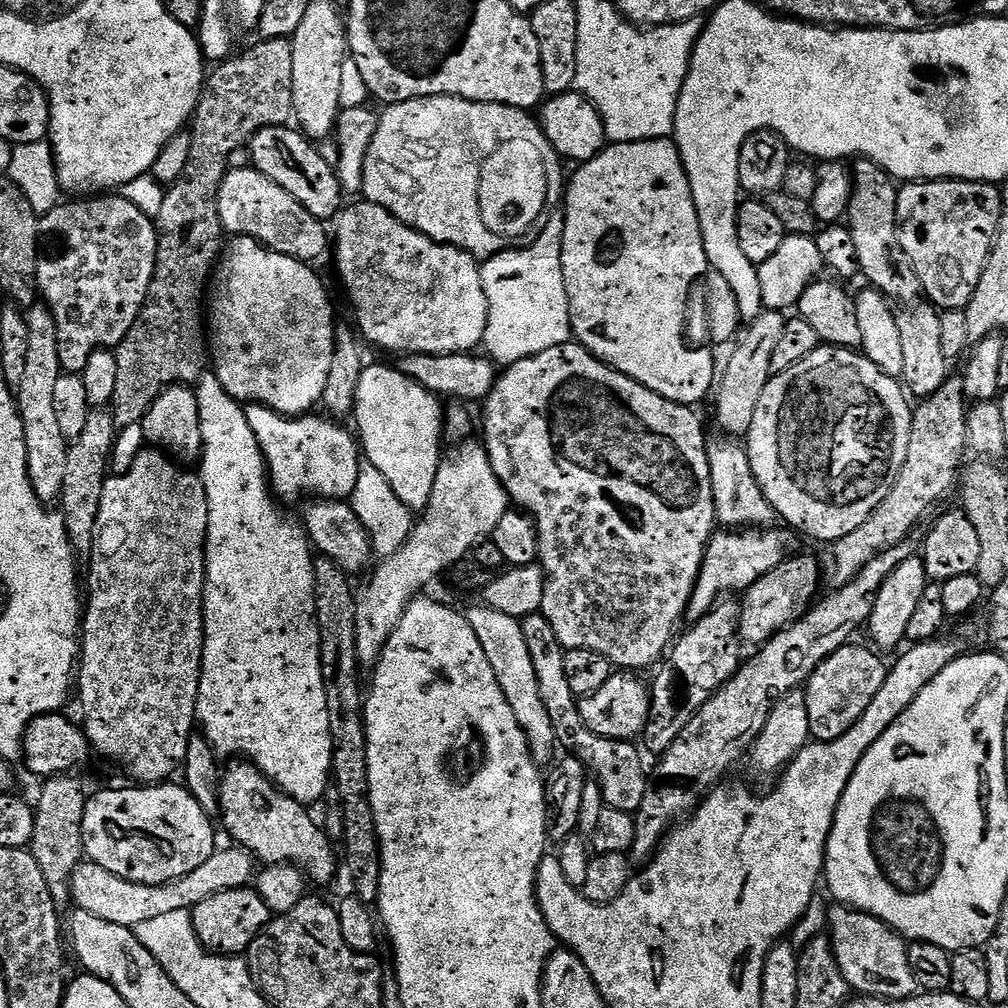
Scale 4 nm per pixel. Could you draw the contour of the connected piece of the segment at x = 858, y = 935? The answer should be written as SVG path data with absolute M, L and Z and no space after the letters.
M847 906L833 907L827 913L827 927L830 929L832 953L838 962L838 970L842 970L842 978L846 978L853 993L882 1000L904 1000L917 995L918 985L910 970L905 937L893 932L877 916Z

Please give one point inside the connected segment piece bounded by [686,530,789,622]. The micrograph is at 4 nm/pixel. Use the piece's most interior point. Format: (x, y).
(735, 559)

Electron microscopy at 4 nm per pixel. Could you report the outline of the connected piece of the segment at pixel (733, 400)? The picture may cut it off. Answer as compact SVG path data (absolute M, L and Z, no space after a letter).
M765 310L761 312L757 320L751 321L743 329L742 335L737 341L737 350L734 358L731 359L731 365L728 367L727 373L722 377L722 382L714 392L714 400L716 396L716 420L725 428L721 429L729 437L744 438L748 435L750 422L754 422L754 410L758 410L758 401L762 398L762 390L766 390L769 380L774 375L770 370L770 358L774 358L774 350L778 346L779 340L782 339L782 330L784 329L785 323L786 316L784 312L769 312Z

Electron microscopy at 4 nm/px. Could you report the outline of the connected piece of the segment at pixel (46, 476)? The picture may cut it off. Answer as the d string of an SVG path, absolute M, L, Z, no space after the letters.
M33 306L27 309L26 315L30 330L30 350L26 353L22 386L15 389L14 395L26 438L28 477L34 486L34 494L38 494L43 504L52 506L59 501L62 482L66 482L66 454L70 443L58 427L58 417L54 411L54 385L62 375L58 362L58 336L54 318L48 313L47 307Z

